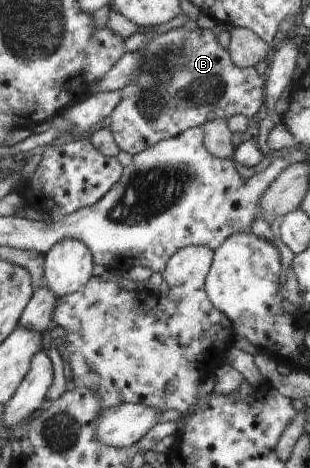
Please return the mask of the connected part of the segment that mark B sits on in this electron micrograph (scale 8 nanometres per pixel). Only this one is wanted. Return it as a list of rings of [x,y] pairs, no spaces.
[[[180,26],[162,34],[154,34],[142,46],[139,52],[144,58],[144,66],[136,78],[132,78],[130,84],[122,89],[122,102],[110,114],[110,132],[124,152],[134,156],[160,141],[177,137],[186,129],[201,127],[208,120],[210,112],[214,112],[214,118],[224,118],[227,121],[236,114],[249,118],[260,110],[264,102],[264,80],[258,76],[256,68],[242,68],[230,62],[228,49],[224,50],[218,41],[216,32],[210,32],[210,29],[198,27],[188,30]]]

